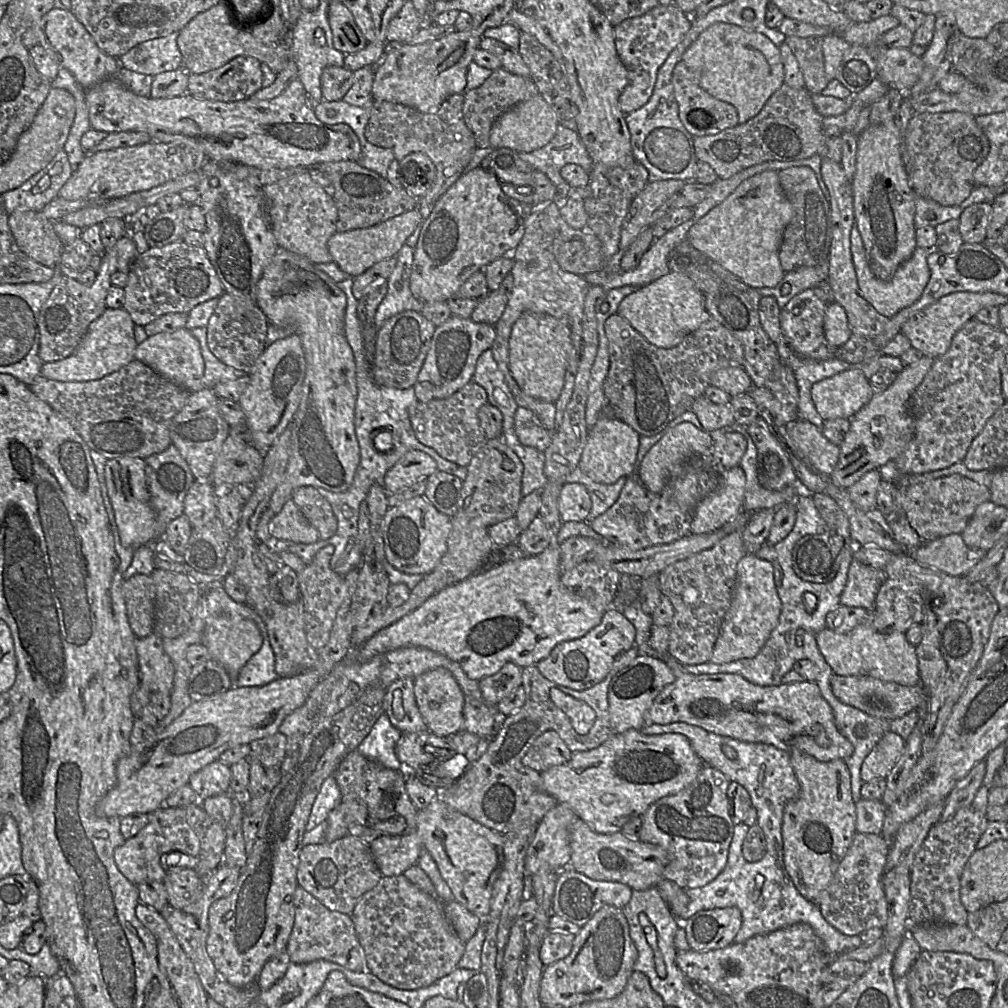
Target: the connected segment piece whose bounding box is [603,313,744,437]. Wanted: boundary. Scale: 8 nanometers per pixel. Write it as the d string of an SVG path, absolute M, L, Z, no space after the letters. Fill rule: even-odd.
M619 313L605 321L605 333L609 343L609 370L603 383L607 403L617 410L617 417L640 436L653 436L663 431L675 418L690 410L693 402L711 386L711 376L729 366L744 367L744 348L731 331L716 319L705 322L688 334L677 346L665 349L647 341Z

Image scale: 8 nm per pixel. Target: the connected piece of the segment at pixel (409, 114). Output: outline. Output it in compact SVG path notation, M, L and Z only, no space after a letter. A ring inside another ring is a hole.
M459 92L448 96L435 113L424 113L415 108L389 101L375 100L371 107L371 115L365 128L366 139L379 147L391 149L397 161L408 154L420 152L427 155L436 167L436 176L439 170L443 171L443 194L468 171L468 166L478 148L473 132L469 129L463 117L464 93Z

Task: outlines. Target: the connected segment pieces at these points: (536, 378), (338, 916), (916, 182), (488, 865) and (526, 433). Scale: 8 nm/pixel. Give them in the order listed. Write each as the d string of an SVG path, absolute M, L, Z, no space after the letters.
M525 313L514 323L509 338L511 374L525 394L555 403L564 386L572 349L575 347L571 330L565 320L547 314Z
M299 885L294 893L294 906L295 921L286 948L291 963L327 960L355 972L370 972L350 915L330 910Z
M959 111L915 113L903 135L904 145L910 155L907 164L908 179L917 197L931 199L943 206L960 205L969 197L976 186L974 172L990 151L989 140L978 126L975 116Z
M441 797L418 810L416 833L422 840L424 850L435 861L455 900L479 918L486 918L490 911L493 883L500 874L500 864L503 862L504 834L450 808Z
M518 407L515 412L515 432L519 441L540 452L546 450L553 438L553 433L542 427L535 414L527 408Z

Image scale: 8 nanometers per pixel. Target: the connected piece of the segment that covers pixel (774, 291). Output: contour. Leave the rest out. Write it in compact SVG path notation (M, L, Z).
M824 261L815 266L800 267L787 272L781 283L772 288L758 289L762 297L773 297L783 308L787 302L799 292L826 283L828 262Z

